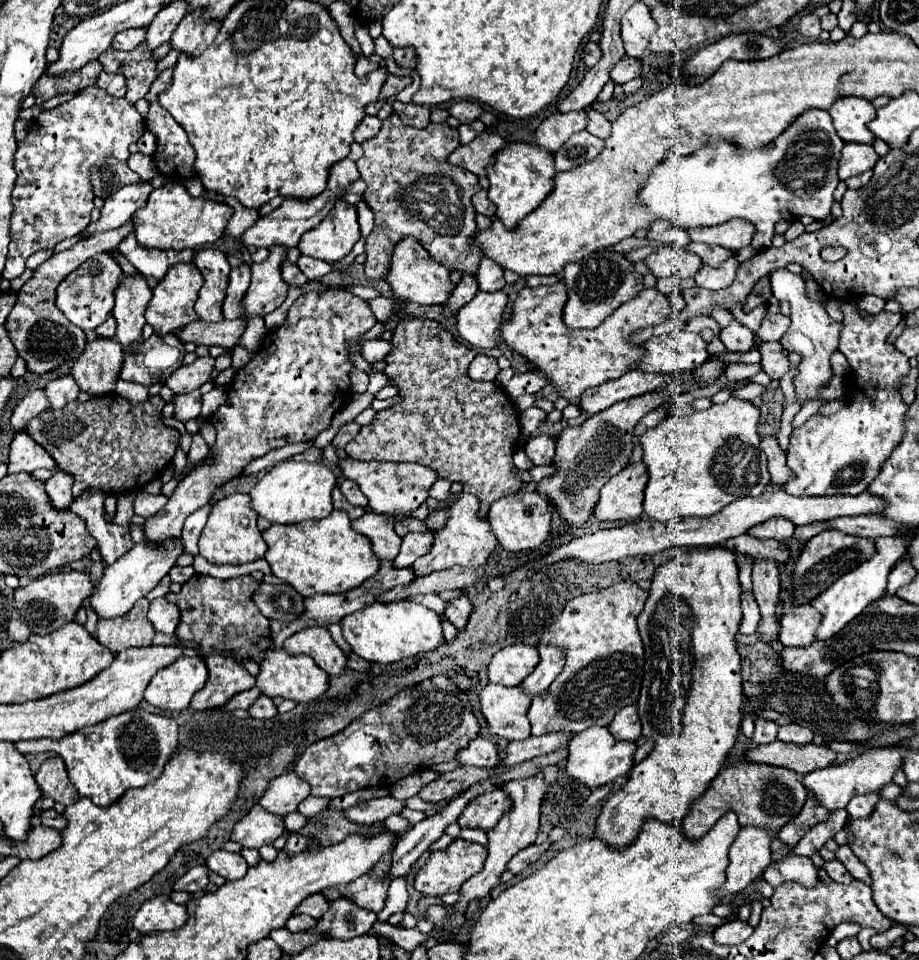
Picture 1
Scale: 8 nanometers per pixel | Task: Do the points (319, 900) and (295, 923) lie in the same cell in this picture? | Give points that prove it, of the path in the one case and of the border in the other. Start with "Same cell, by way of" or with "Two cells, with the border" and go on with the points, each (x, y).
Two cells, with the border (294, 915), (305, 913), (309, 914), (309, 916), (312, 916), (313, 918), (316, 918), (318, 921)

